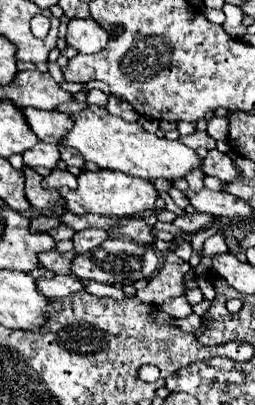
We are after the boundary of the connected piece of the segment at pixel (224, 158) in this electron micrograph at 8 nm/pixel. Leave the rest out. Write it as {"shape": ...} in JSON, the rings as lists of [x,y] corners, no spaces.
{"shape":[[[219,150],[207,152],[201,168],[203,168],[203,172],[207,176],[215,176],[215,178],[219,178],[223,182],[229,182],[229,180],[233,180],[233,178],[239,176],[239,172],[235,170],[231,158],[227,154],[221,154]]]}

